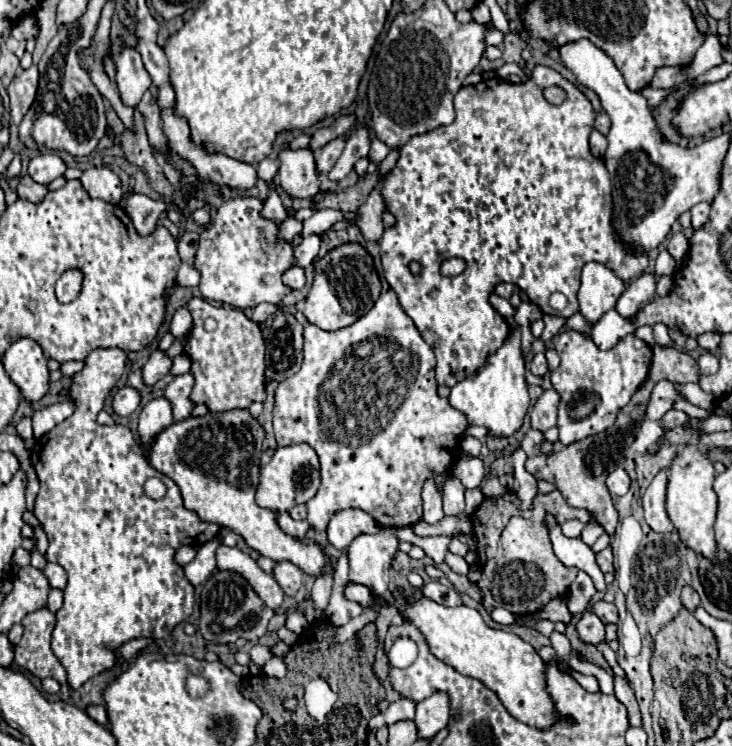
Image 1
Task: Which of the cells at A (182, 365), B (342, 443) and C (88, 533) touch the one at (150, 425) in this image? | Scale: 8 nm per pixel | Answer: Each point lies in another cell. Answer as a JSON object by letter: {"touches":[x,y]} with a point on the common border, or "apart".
{"A":"apart","B":"apart","C":{"touches":[140,444]}}

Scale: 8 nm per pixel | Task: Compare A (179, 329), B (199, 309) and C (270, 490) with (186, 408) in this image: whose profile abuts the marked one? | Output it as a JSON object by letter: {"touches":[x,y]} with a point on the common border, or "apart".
{"A":"apart","B":{"touches":[192,388]},"C":"apart"}

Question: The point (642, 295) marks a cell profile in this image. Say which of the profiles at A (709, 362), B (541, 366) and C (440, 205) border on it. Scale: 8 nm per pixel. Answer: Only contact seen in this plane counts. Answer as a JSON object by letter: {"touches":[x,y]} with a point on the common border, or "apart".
{"A":"apart","B":"apart","C":{"touches":[635,277]}}

